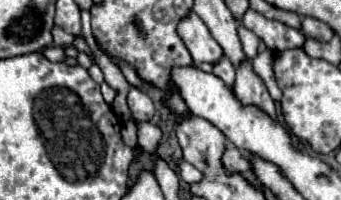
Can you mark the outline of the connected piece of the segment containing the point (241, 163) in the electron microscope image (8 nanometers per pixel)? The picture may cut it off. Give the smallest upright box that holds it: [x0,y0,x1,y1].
[222,143,250,173]

